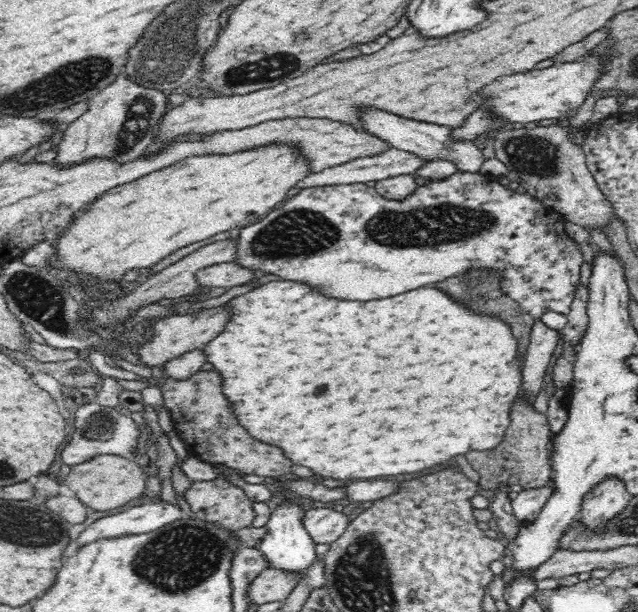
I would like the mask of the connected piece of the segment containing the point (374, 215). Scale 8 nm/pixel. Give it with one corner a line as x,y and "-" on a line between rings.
457,170
446,178
427,180
426,184
418,185
416,192
412,193
412,196
406,196
406,200
396,201
380,196
374,188
362,183
326,185
300,190
296,196
281,203
258,222
242,228
240,246
236,246
238,248
238,260
236,262
246,268
252,268
252,270
262,270
262,272
268,272
268,274
276,274
276,276
280,276
284,280
296,280
296,282
304,282
304,284
316,286
320,292
324,292
328,296
334,296
334,298
340,298
340,300
380,300
380,298
398,296
398,294
404,294
408,290
414,290
414,288
420,288
420,286
428,286
432,282
442,282
442,280
446,280
450,276
460,276
460,274
468,272
470,266
474,266
474,268
478,268
478,266
482,268
484,266
484,270
486,268
488,270
496,270
501,276
501,291
512,300
515,300
524,312
534,318
529,346
524,354
524,358
526,358
524,360
524,370
522,370
524,384
520,388
520,392
528,394
526,398
533,404
534,400
536,400
536,395
544,386
546,368
548,368
548,364
552,360
552,354
554,354
554,348
558,346
558,340
560,340
560,333
548,328
540,317
546,312
558,312
558,314
565,316
570,312
572,300
574,300
574,294
576,294
576,286
580,282
580,267
584,262
580,245
570,238
566,231
565,223
565,219
559,212
547,209
539,202
539,198
535,200
531,194
520,194
510,190
510,188
504,188
500,184
499,178
493,177
492,174
480,172
471,173

